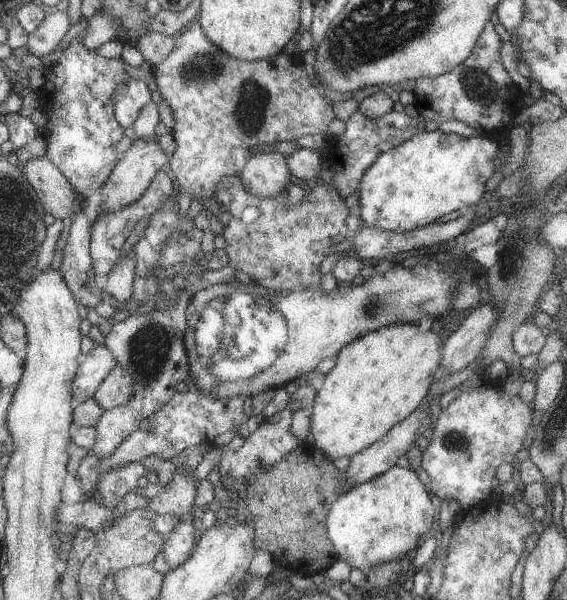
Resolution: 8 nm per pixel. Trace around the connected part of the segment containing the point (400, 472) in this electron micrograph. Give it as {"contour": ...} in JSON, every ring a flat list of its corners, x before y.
{"contour":[[394,466,386,473,361,485,350,488,331,507,325,519,325,531,332,543,335,561,348,563,350,569,367,573,373,566,410,556,430,531,437,511,429,495,427,484,412,469]]}

